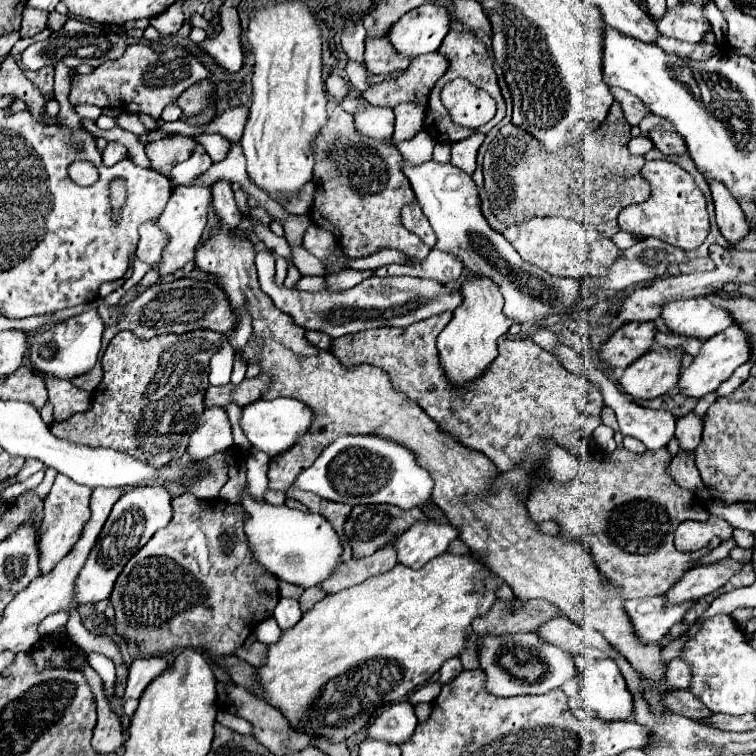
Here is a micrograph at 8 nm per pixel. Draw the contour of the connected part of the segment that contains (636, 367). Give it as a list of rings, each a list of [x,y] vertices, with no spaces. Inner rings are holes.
[[[654,348],[630,364],[620,378],[622,390],[634,400],[664,396],[674,390],[682,374],[682,348]]]

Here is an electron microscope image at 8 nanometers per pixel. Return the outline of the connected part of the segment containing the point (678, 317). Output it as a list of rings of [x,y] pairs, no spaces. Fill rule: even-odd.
[[[706,296],[666,304],[662,318],[666,326],[676,334],[694,336],[700,340],[712,338],[734,322],[732,314],[726,308],[712,306]]]

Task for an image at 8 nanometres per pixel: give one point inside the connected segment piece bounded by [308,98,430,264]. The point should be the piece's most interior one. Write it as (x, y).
(361, 188)

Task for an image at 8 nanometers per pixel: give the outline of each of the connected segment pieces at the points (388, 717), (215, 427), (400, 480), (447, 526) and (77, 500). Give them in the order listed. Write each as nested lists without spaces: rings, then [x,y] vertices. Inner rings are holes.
[[[396,702],[366,728],[366,738],[384,740],[388,744],[404,744],[414,734],[416,724],[414,706],[410,702]]]
[[[218,406],[208,408],[204,416],[198,420],[198,428],[190,436],[188,454],[194,460],[202,460],[230,446],[234,446],[234,440],[232,440],[232,428],[226,410]]]
[[[346,434],[328,444],[316,462],[296,478],[294,486],[300,490],[310,490],[326,500],[344,502],[350,506],[392,504],[408,510],[430,504],[432,478],[416,462],[416,454],[406,446],[376,434]]]
[[[434,518],[414,522],[398,540],[398,562],[410,568],[420,568],[432,558],[444,554],[448,544],[460,536],[460,530],[450,522],[438,522]]]
[[[64,474],[56,476],[52,490],[44,500],[44,524],[42,524],[42,540],[40,540],[40,570],[42,572],[48,572],[52,566],[56,566],[76,544],[84,524],[90,518],[90,506],[88,506],[90,494],[92,490],[88,486],[74,482]]]

